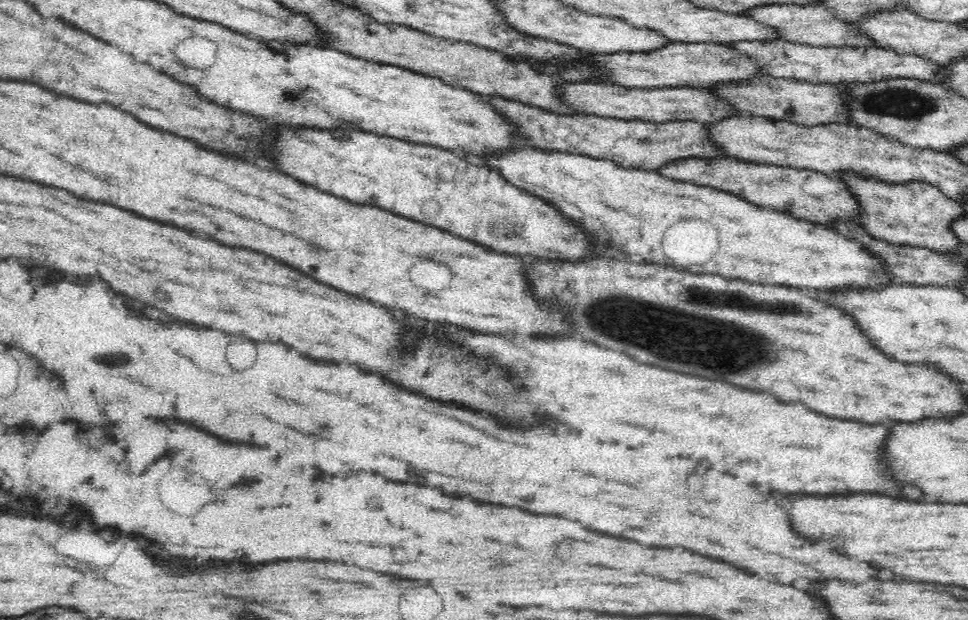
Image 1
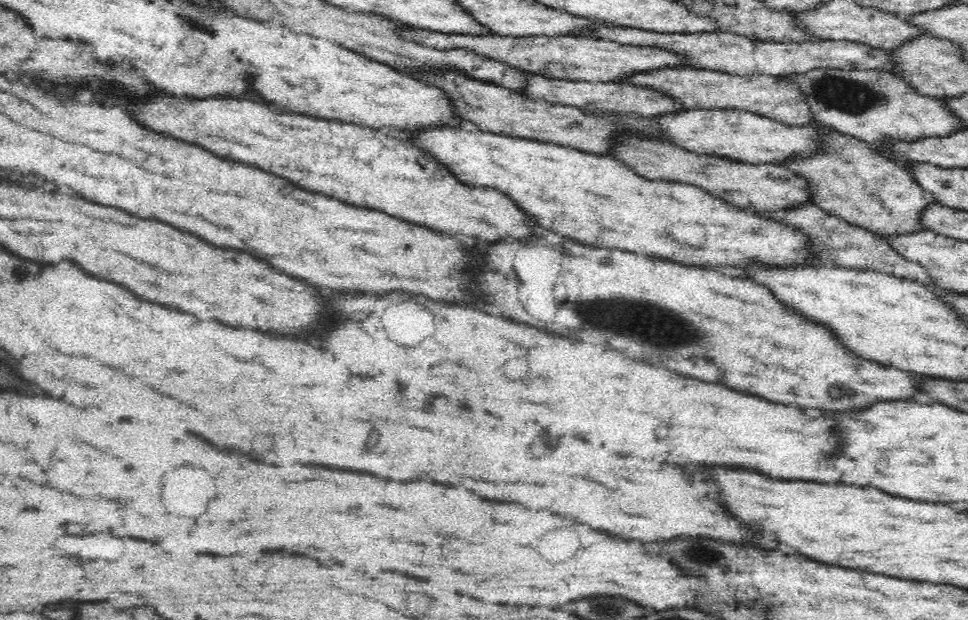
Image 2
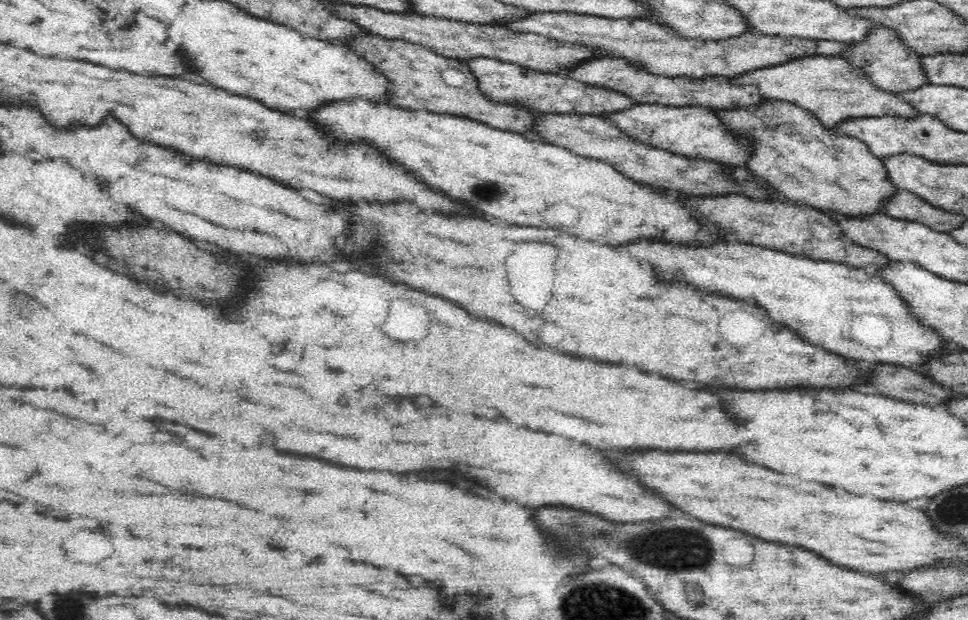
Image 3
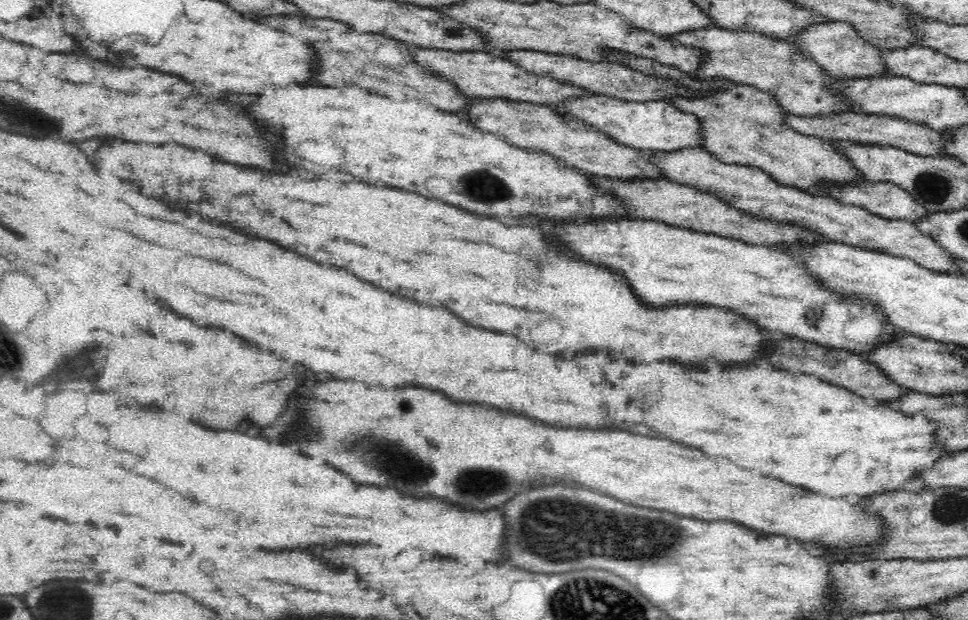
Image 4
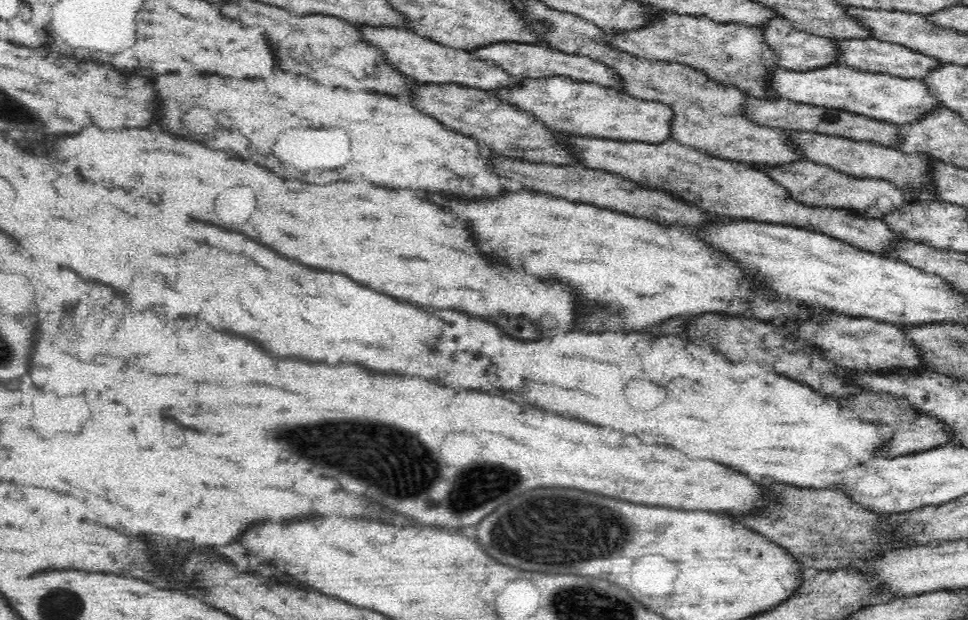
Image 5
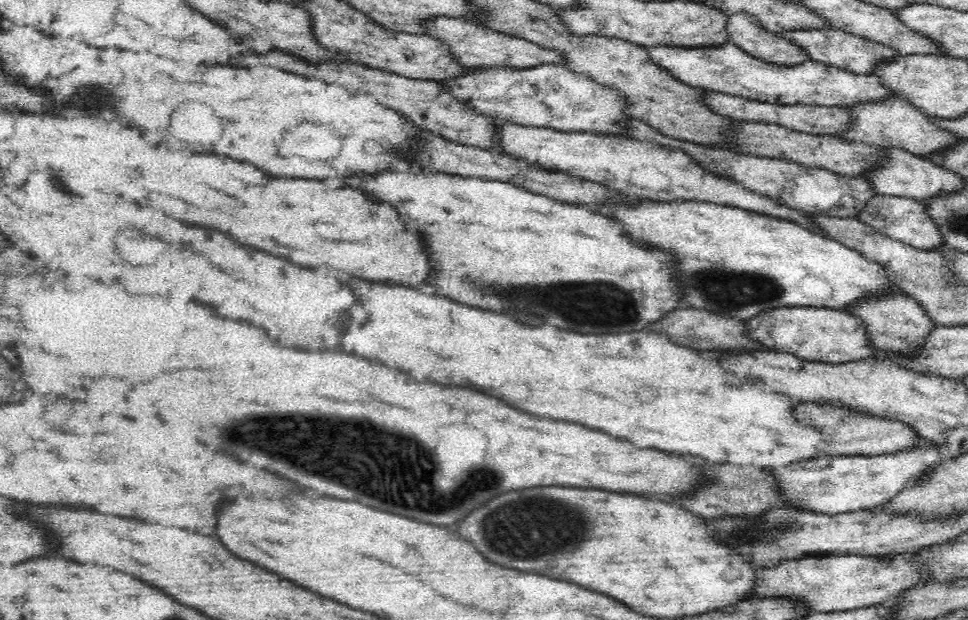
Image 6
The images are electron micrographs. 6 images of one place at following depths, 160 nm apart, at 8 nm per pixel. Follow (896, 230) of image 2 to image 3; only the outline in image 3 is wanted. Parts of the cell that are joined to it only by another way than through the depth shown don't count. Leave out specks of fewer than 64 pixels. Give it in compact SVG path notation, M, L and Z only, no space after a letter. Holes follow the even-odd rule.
M768 99L768 102L766 102L766 104L762 104L760 108L750 108L750 110L742 110L741 108L736 108L736 110L714 109L714 111L718 111L718 115L722 117L722 122L726 123L730 129L734 129L734 131L736 131L736 135L738 133L744 133L744 135L750 135L750 137L754 139L754 145L756 145L756 148L754 148L754 156L748 160L748 166L746 166L746 168L750 170L750 172L756 174L756 176L758 176L760 179L770 182L772 186L778 189L778 192L782 194L783 198L788 198L791 202L799 203L806 207L820 209L821 211L825 212L827 211L835 212L835 214L843 214L843 216L847 216L848 218L864 218L864 216L885 214L886 205L884 204L886 204L888 200L892 200L892 198L894 198L894 196L900 192L898 185L896 185L896 183L890 179L890 171L886 169L884 159L881 159L879 156L872 153L872 151L870 151L870 147L868 147L868 143L846 133L836 133L834 129L829 129L827 126L824 126L824 123L822 123L822 121L820 121L820 119L818 119L814 113L809 113L808 110L802 110L790 102L777 99Z

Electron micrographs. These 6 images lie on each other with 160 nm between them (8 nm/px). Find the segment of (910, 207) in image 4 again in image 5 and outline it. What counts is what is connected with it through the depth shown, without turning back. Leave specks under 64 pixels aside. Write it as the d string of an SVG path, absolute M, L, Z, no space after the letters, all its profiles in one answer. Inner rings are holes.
M800 160L794 164L784 164L784 166L760 166L750 163L750 167L756 167L766 171L770 177L776 179L776 182L786 187L794 199L800 203L812 206L842 207L854 211L857 215L864 218L882 219L896 210L900 210L908 201L904 191L898 188L894 183L882 179L863 179L844 174L832 167L814 162L812 160Z

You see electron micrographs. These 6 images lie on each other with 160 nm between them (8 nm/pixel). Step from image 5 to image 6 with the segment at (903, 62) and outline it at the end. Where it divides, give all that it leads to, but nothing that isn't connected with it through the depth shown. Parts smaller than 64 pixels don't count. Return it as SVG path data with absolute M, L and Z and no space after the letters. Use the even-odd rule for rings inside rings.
M840 29L795 31L793 33L781 34L786 35L788 39L794 39L796 43L800 43L810 53L810 60L823 62L828 66L840 67L859 75L872 75L872 72L876 72L876 68L880 64L896 62L902 55L894 47L886 46L884 43L879 43Z

